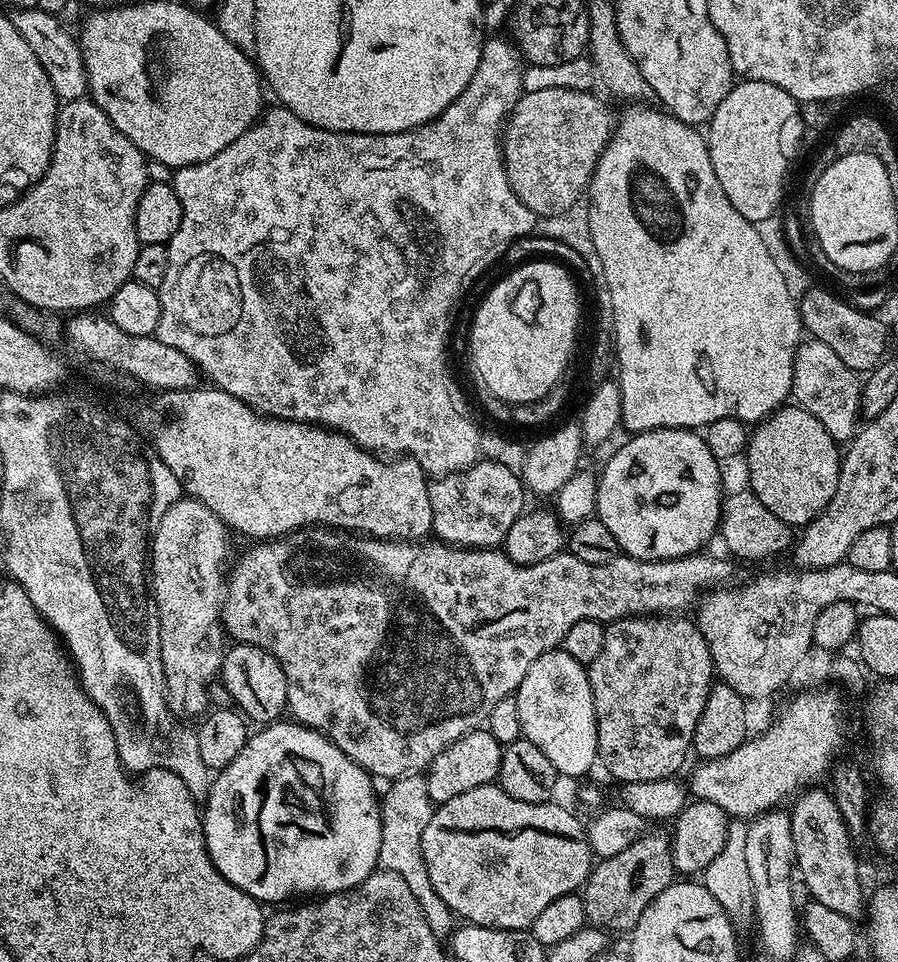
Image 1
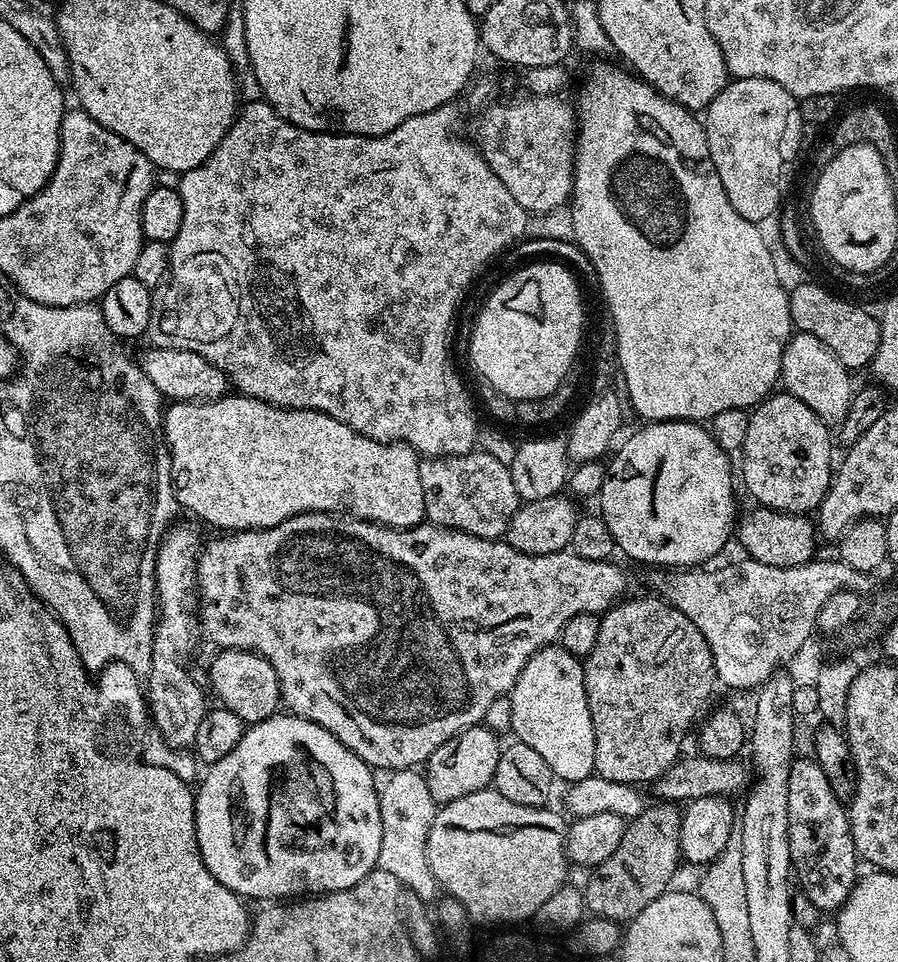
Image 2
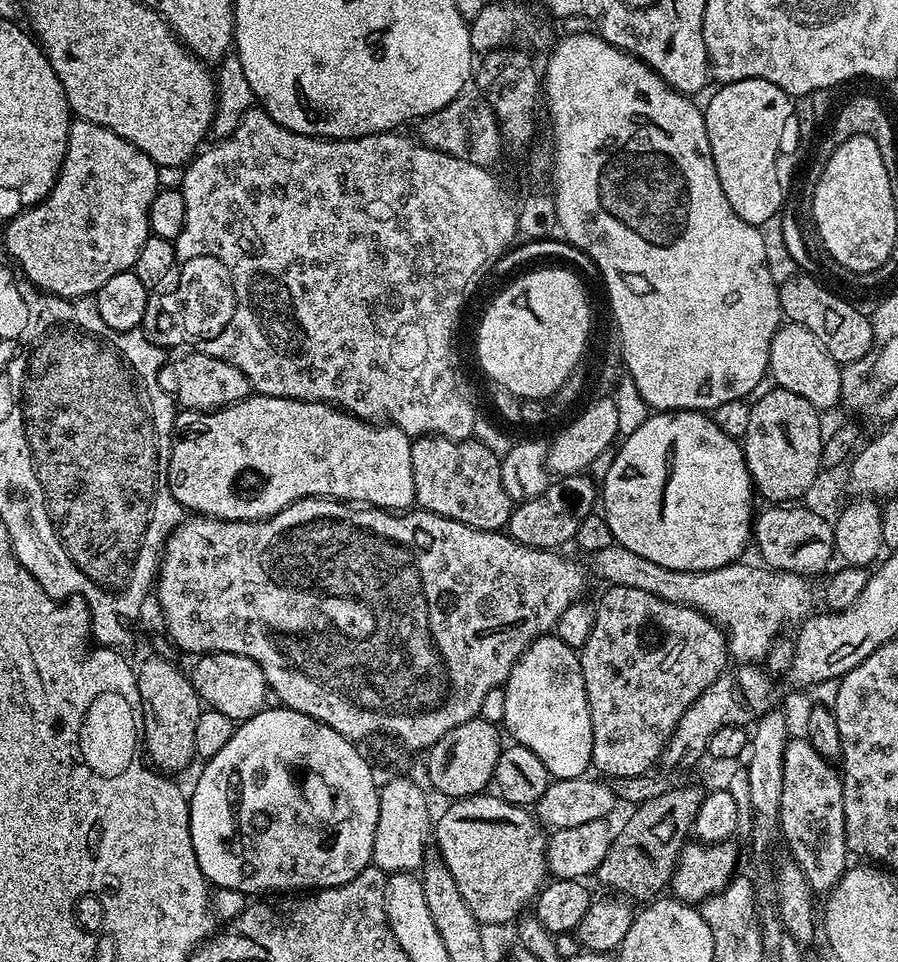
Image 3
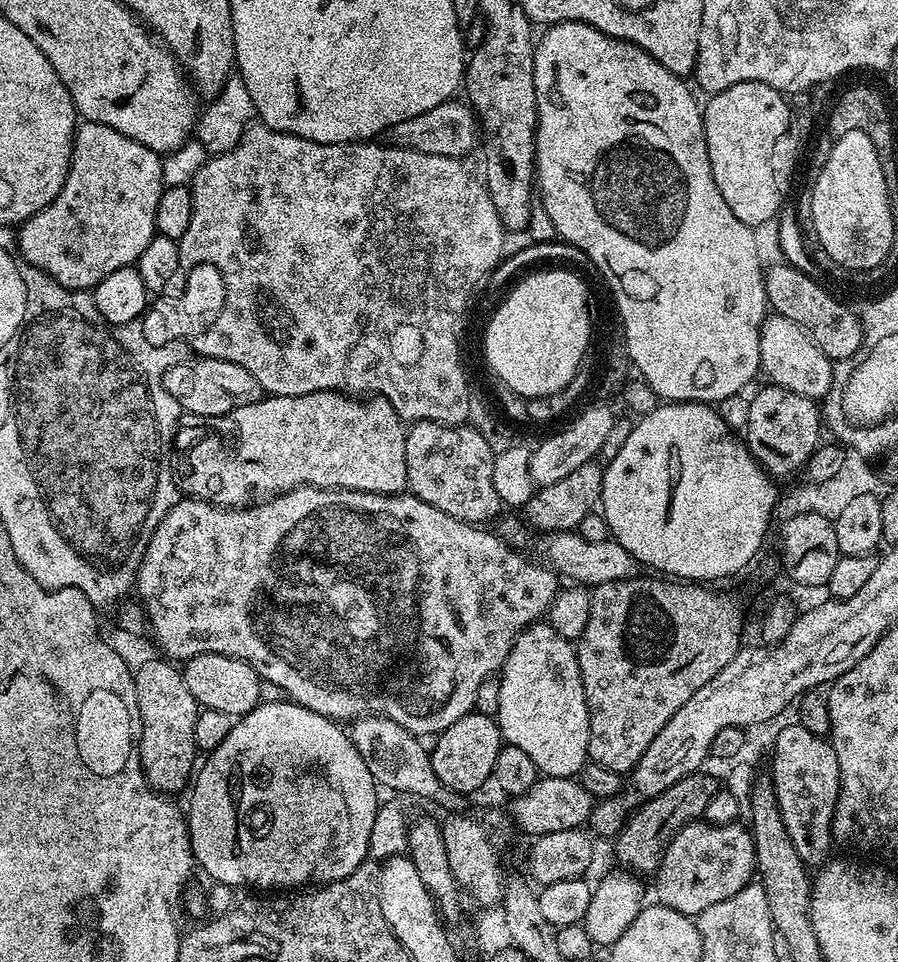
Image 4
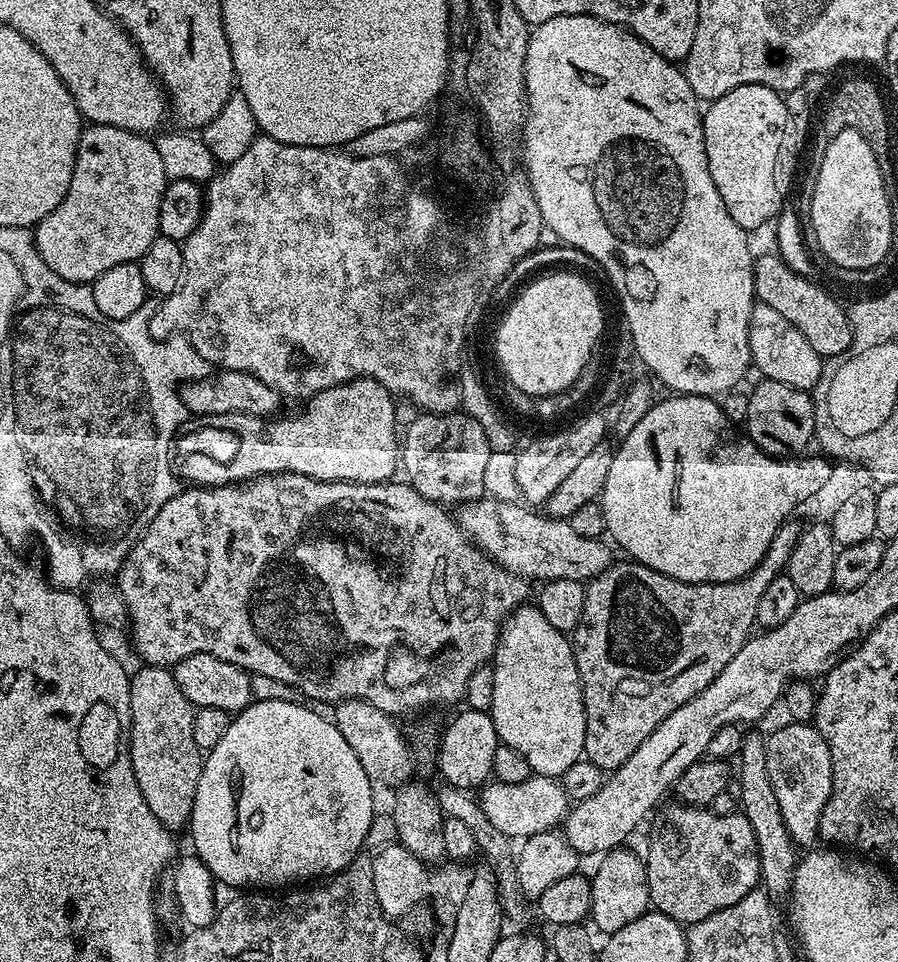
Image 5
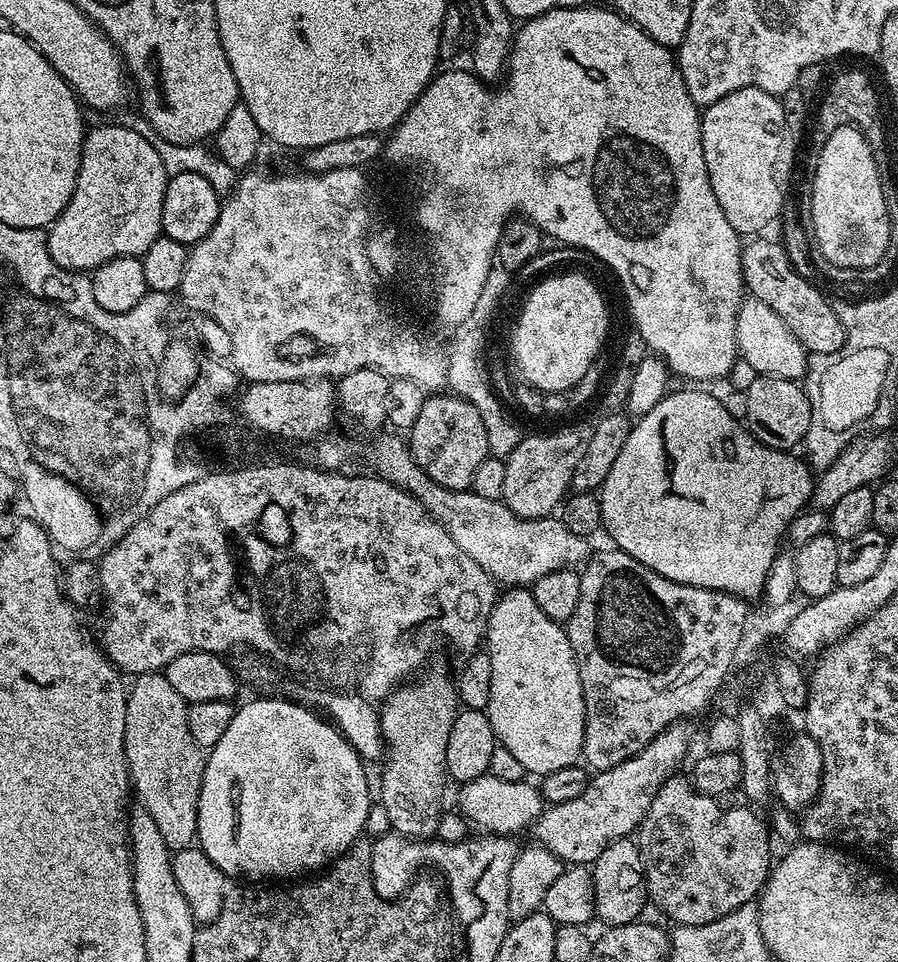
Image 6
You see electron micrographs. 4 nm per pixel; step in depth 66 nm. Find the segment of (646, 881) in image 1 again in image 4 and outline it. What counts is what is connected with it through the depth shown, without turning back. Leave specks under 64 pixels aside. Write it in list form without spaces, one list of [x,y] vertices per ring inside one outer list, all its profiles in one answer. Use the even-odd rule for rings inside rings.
[[[707,771],[691,772],[689,776],[678,778],[674,786],[662,790],[652,800],[643,801],[636,813],[625,819],[623,828],[616,833],[616,860],[621,869],[641,877],[651,877],[660,869],[664,847],[672,840],[673,834],[685,824],[699,821],[704,816],[704,811],[710,805],[717,791],[722,788],[721,782],[712,776],[707,776]]]

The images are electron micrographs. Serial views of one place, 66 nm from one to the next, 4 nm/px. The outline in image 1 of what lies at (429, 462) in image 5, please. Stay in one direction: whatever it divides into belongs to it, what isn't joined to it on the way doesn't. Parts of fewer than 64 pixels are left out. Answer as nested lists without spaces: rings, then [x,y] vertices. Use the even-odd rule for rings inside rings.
[[[483,458],[460,472],[451,472],[448,476],[437,476],[429,483],[430,514],[432,532],[437,541],[454,544],[458,548],[496,548],[503,545],[510,526],[514,526],[521,512],[525,511],[524,496],[526,489],[517,473],[493,460]]]

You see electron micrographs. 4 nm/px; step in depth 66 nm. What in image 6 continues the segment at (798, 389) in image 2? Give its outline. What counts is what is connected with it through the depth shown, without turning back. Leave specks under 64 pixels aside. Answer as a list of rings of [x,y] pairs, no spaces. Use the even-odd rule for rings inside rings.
[[[751,298],[740,301],[740,309],[736,315],[736,351],[739,359],[753,368],[756,376],[773,376],[787,380],[803,381],[808,368],[810,354],[794,338],[790,326],[766,306],[766,302],[758,302]]]

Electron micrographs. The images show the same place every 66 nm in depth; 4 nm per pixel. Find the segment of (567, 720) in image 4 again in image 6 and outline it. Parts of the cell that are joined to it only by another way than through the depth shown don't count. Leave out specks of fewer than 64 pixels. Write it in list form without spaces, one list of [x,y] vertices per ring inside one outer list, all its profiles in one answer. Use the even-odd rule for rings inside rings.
[[[512,586],[508,592],[497,599],[495,606],[490,610],[488,631],[486,633],[486,650],[490,654],[490,702],[486,709],[488,721],[494,730],[499,747],[510,750],[518,762],[522,762],[525,773],[537,772],[537,777],[544,777],[554,770],[562,770],[562,766],[570,766],[581,759],[584,751],[584,695],[582,694],[582,678],[578,674],[578,662],[574,658],[574,650],[570,646],[567,631],[557,621],[546,618],[542,614],[538,602],[534,602],[531,591],[524,586]]]

